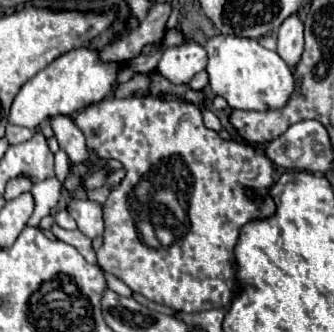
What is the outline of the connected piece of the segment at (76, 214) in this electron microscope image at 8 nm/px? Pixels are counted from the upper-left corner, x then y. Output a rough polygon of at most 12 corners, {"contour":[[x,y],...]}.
{"contour":[[71,199],[67,211],[85,236],[103,234],[103,204]]}

